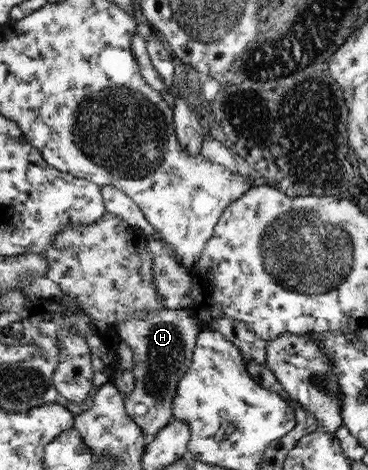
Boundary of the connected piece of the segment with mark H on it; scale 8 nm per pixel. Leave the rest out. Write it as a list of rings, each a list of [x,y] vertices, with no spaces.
[[[184,309],[150,313],[141,319],[124,319],[114,330],[134,353],[132,358],[136,388],[126,396],[126,412],[142,429],[145,442],[170,424],[173,419],[173,398],[180,377],[189,369],[202,322],[192,318]]]

